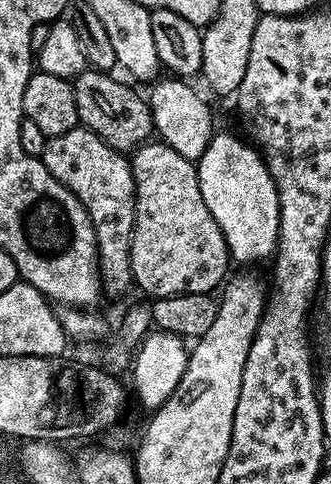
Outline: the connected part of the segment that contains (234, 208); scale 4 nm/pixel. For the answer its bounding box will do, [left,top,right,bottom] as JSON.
[197,132,279,265]

